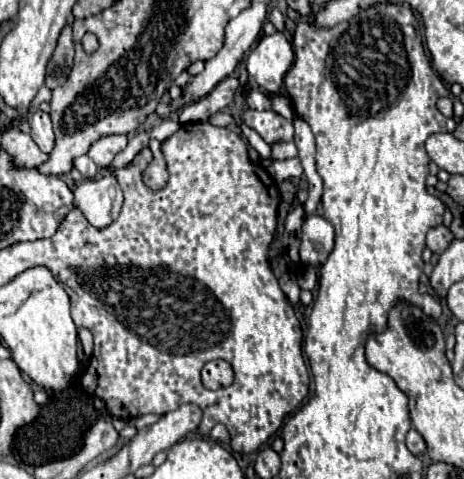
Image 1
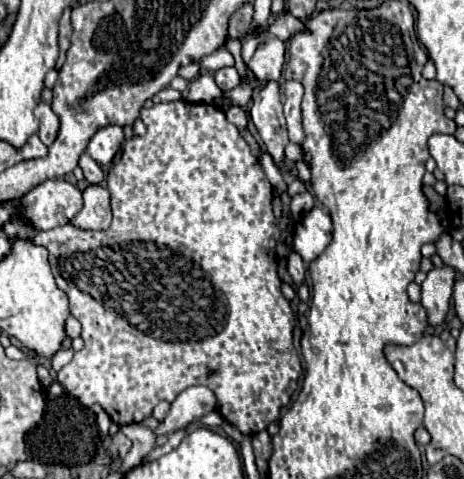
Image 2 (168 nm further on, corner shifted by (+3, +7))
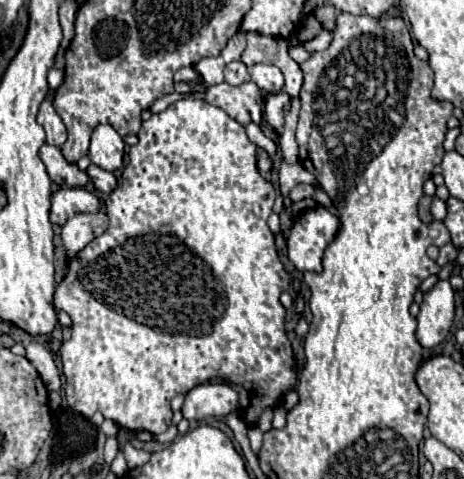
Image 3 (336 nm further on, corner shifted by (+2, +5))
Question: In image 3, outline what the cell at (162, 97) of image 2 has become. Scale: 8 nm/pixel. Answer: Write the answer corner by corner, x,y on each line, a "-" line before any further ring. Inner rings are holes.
227,82
217,84
217,86
209,86
205,90
191,90
191,92
173,92
173,94
165,94
165,98
157,98
157,102
153,102
151,112
161,112
165,110
169,104
181,100
181,98
201,98
217,108
223,108
233,120
237,120
239,124
247,124
247,122
261,122
261,104
263,104
263,92
259,90
259,86
255,82
245,82
241,86
231,86

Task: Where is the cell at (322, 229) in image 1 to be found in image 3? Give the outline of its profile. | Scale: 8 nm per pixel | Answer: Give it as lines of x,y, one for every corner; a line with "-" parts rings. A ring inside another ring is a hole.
315,206
301,214
287,240
289,260
295,264
295,268
301,272
321,272
321,256
327,244
335,238
337,230
339,218
323,206

